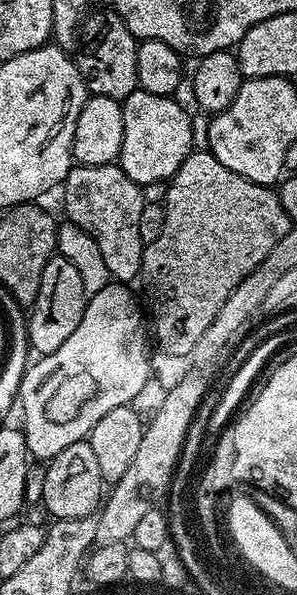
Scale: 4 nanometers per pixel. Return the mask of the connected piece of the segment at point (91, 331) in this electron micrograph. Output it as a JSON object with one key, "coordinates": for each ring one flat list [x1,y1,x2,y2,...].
{"coordinates":[[110,283,90,296,72,336,53,353,40,356,28,366,17,401,24,421,21,430,32,458,49,461,62,449,88,438,101,417,110,409,128,406,151,378,149,333,144,314,142,317,129,290,126,284]]}

